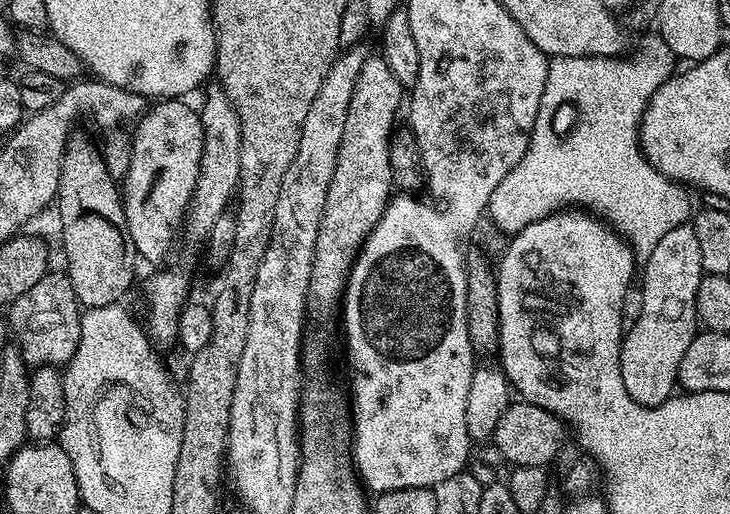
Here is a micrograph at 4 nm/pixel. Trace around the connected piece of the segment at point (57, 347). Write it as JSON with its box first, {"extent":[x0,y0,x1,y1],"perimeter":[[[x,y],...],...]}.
{"extent":[6,270,82,366],"perimeter":[[[49,270],[42,278],[38,278],[35,286],[30,286],[30,290],[22,294],[22,298],[7,305],[6,312],[8,324],[16,335],[13,336],[15,343],[19,344],[20,353],[28,365],[66,366],[70,358],[74,358],[74,350],[78,350],[78,338],[82,334],[82,309],[76,301],[70,278],[63,271]]]}

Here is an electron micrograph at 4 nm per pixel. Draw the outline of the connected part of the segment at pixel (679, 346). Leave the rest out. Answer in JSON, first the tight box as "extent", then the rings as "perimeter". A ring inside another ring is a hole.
{"extent":[620,223,706,408],"perimeter":[[[691,223],[674,226],[643,261],[642,276],[643,272],[640,313],[620,341],[620,369],[630,398],[653,408],[677,391],[680,363],[698,331],[696,295],[706,273],[695,227]]]}

